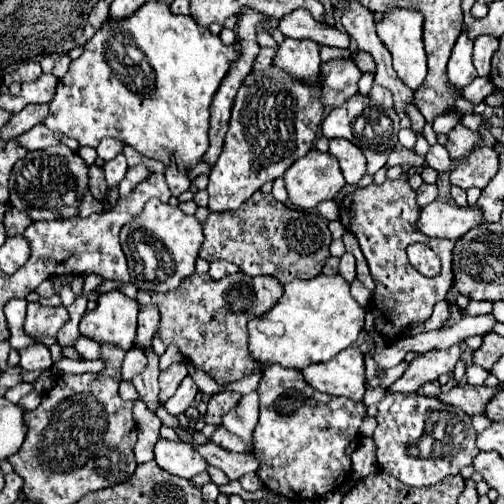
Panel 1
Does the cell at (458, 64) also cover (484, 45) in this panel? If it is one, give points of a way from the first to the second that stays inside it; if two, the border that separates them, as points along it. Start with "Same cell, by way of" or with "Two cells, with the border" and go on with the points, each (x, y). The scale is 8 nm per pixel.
Two cells, with the border (474, 41), (472, 59), (473, 66), (475, 66), (475, 68), (477, 69), (478, 77)

